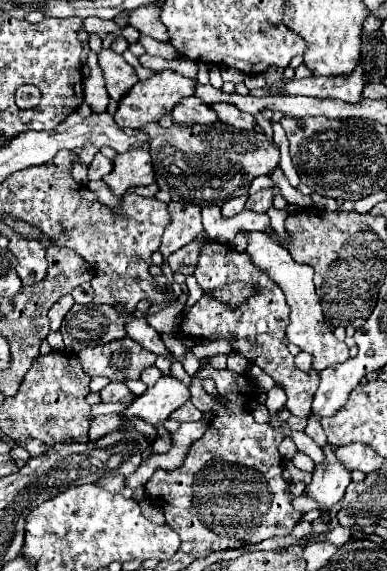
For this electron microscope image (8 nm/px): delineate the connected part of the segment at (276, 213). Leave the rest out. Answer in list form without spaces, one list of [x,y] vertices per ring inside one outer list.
[[[271,207],[267,211],[267,215],[271,220],[271,227],[276,231],[277,235],[282,240],[290,240],[291,237],[285,230],[284,222],[288,216],[287,210],[280,211],[274,207]]]

